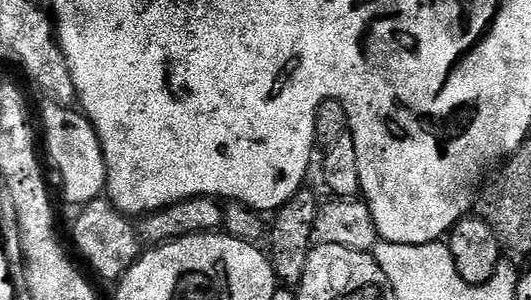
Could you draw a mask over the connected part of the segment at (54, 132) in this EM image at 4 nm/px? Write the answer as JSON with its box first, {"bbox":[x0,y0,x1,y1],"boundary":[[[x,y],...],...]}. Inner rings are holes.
{"bbox":[40,101,106,205],"boundary":[[[53,101],[43,102],[40,107],[40,115],[54,115],[54,111],[58,111],[58,115],[66,119],[66,123],[62,123],[62,127],[50,127],[50,123],[40,123],[41,134],[46,137],[44,155],[48,163],[50,158],[51,165],[58,170],[58,175],[62,178],[63,197],[70,203],[85,205],[99,198],[106,189],[106,162],[102,146],[92,124],[88,127],[74,127],[74,119],[78,119],[82,114],[81,110]]]}

